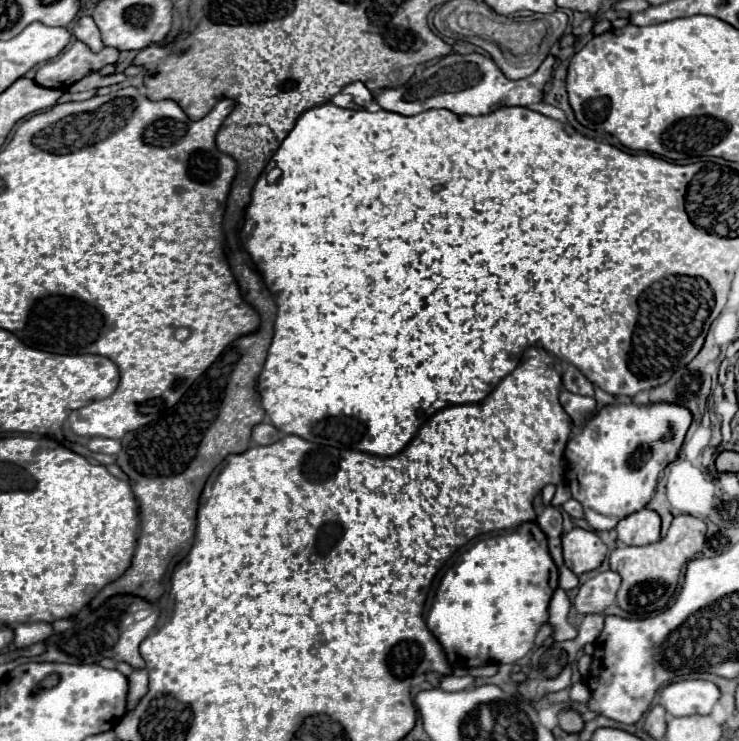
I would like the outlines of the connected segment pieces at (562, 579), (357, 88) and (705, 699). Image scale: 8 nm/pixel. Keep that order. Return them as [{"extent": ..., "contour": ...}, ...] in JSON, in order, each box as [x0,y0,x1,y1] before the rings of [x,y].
[{"extent":[559,567,579,591],"contour":[[[561,567],[559,569],[559,587],[561,589],[565,589],[565,591],[569,591],[569,589],[573,589],[573,587],[577,587],[579,585],[579,581],[577,581],[577,575],[573,573],[573,571],[569,571],[569,567]]]},{"extent":[343,81,375,109],"contour":[[[355,81],[355,83],[347,85],[347,87],[343,89],[343,93],[351,93],[351,95],[355,97],[355,103],[357,103],[359,107],[363,107],[363,109],[367,109],[367,107],[371,107],[371,105],[375,103],[373,93],[371,93],[361,81]]]},{"extent":[659,679,719,717],"contour":[[[687,679],[663,687],[659,703],[673,717],[687,717],[697,713],[709,715],[717,699],[719,699],[719,689],[711,681]]]}]

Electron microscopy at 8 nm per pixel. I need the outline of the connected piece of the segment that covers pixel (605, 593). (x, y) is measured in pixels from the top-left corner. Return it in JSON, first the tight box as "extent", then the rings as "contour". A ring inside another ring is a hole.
{"extent":[575,571,621,615],"contour":[[[603,571],[591,577],[587,583],[579,587],[579,593],[575,597],[575,609],[583,615],[587,613],[599,613],[615,603],[617,589],[621,585],[621,577],[615,571]]]}

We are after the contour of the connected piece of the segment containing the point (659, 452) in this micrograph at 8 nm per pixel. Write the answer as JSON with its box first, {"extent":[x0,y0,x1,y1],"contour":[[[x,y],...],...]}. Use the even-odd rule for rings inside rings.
{"extent":[565,401,691,531],"contour":[[[631,401],[607,405],[581,425],[565,449],[571,469],[567,481],[573,499],[583,505],[585,519],[595,531],[613,529],[623,517],[649,503],[659,473],[677,459],[689,425],[691,413],[681,405],[653,403],[639,407]]]}

